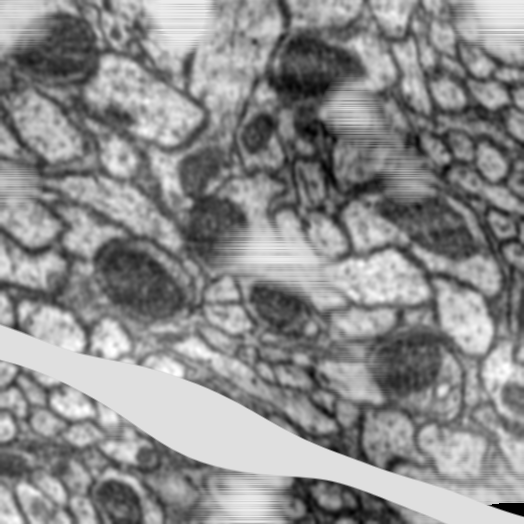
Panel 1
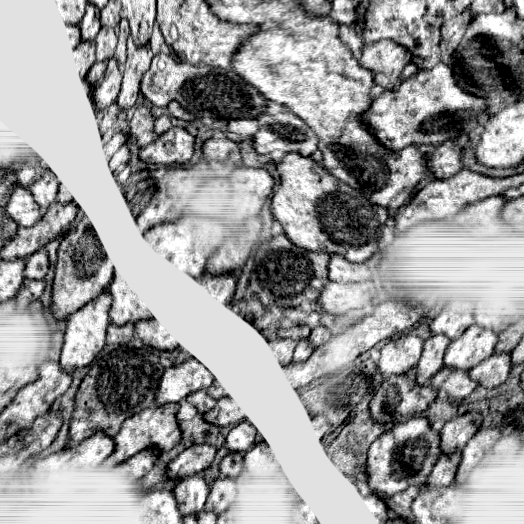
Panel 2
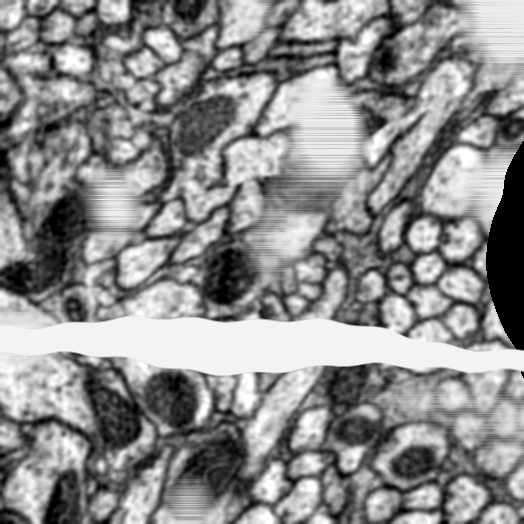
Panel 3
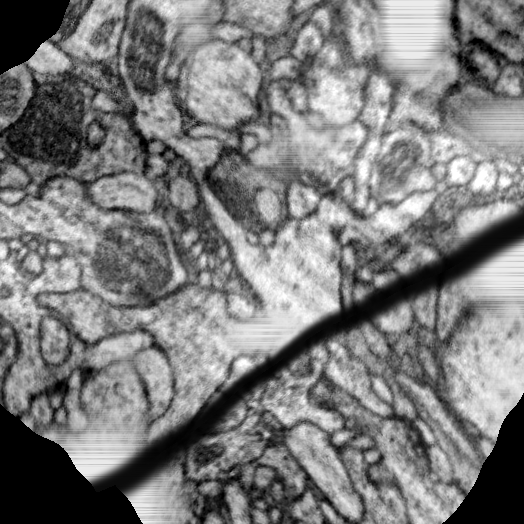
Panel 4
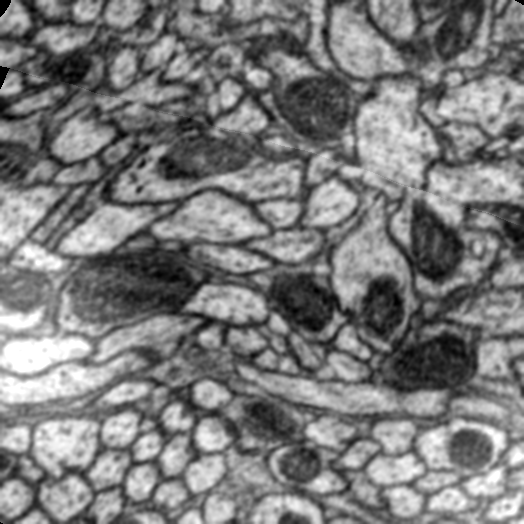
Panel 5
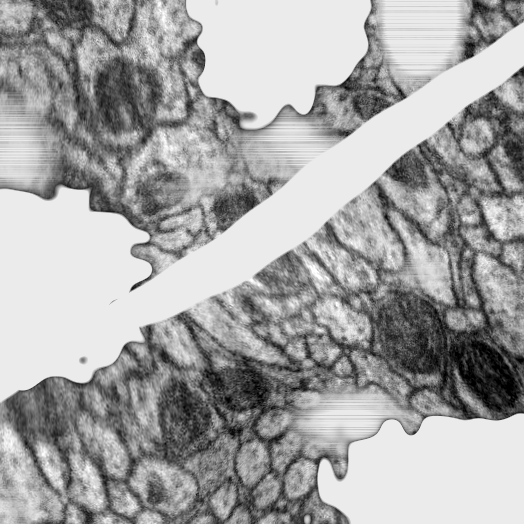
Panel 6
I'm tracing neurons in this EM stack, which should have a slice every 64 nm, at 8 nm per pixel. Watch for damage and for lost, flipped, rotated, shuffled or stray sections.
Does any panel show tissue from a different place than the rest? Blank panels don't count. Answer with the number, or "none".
4

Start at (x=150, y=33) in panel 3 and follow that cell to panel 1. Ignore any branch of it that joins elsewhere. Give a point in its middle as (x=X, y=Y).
(x=491, y=164)

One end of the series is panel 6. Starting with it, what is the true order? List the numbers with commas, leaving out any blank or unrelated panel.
6, 5, 3, 2, 1

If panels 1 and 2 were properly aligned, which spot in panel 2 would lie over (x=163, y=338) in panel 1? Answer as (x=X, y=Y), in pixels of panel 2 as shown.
(x=406, y=318)

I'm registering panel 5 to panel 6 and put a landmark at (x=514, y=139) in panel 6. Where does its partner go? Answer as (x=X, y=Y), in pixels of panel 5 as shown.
(x=100, y=52)

